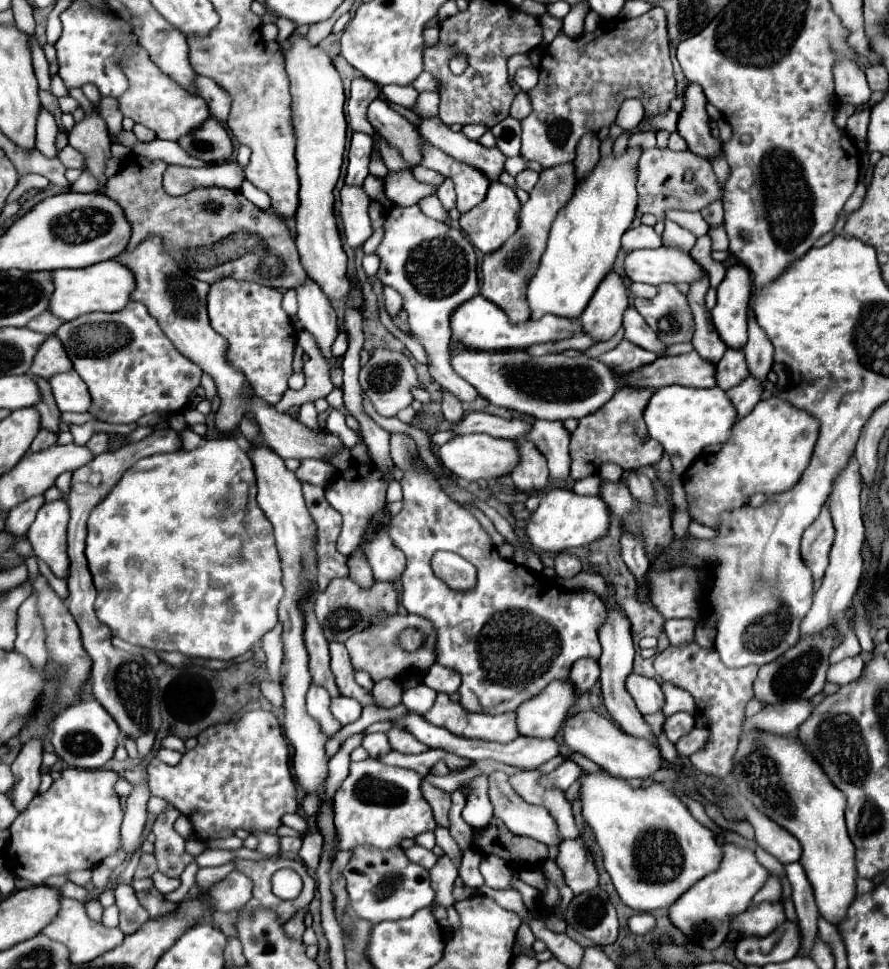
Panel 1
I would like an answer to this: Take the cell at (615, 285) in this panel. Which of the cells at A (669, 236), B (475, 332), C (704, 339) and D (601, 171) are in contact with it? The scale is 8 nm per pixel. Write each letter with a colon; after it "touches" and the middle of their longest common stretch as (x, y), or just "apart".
A: apart
B: touches (582, 325)
C: apart
D: touches (593, 294)

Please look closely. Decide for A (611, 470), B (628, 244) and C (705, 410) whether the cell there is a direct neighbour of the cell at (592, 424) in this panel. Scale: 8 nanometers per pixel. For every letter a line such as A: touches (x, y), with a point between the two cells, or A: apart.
A: touches (610, 462)
B: apart
C: touches (646, 425)

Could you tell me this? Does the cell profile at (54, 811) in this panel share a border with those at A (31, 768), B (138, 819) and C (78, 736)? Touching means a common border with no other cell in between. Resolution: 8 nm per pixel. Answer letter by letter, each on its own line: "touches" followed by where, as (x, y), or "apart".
A: touches (29, 802)
B: touches (120, 827)
C: touches (85, 768)

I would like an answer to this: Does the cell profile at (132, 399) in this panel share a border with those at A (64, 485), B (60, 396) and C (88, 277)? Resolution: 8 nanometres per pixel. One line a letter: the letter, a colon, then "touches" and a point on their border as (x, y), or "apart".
A: apart
B: touches (86, 386)
C: touches (98, 311)

